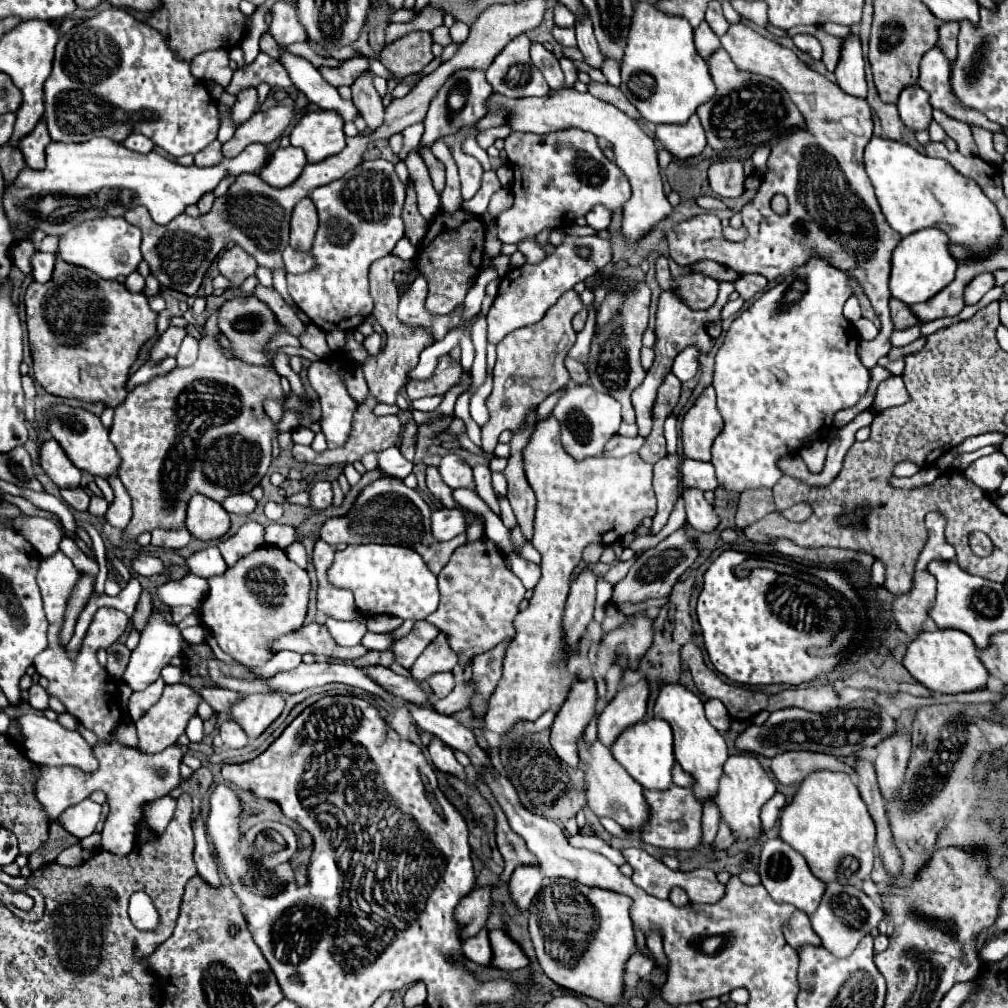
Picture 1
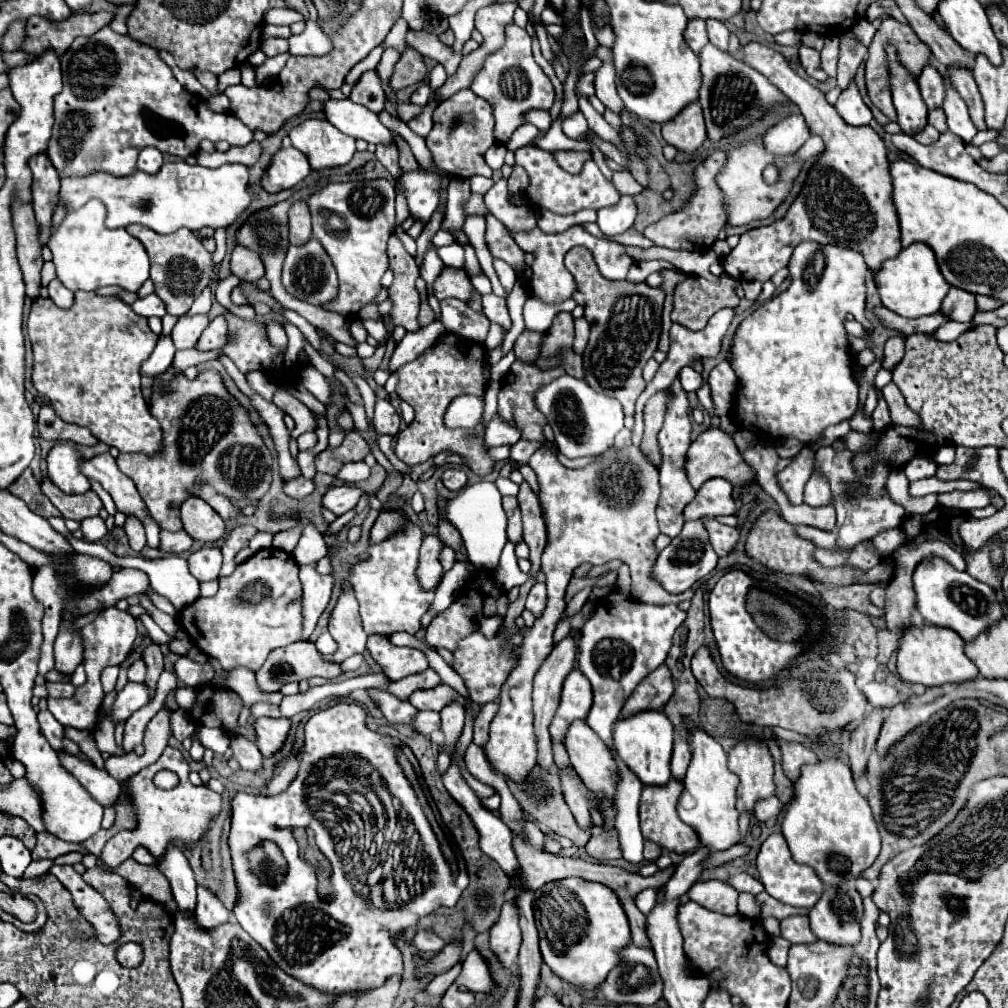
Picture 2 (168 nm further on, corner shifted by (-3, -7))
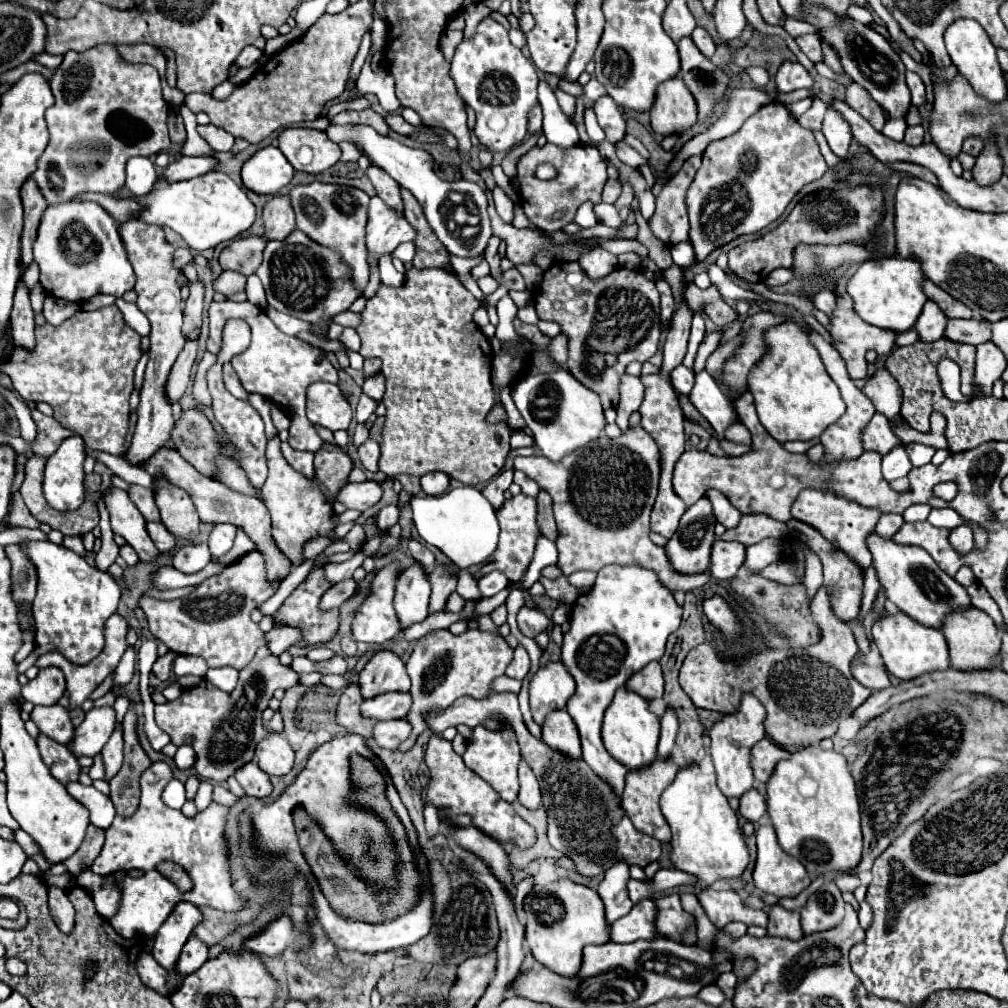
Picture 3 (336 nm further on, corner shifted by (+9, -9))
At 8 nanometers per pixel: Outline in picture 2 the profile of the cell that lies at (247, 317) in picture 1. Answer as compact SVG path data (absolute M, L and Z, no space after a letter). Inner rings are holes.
M217 315L207 325L207 329L201 333L201 337L197 341L197 349L199 351L211 351L217 347L225 347L229 343L229 339L231 339L231 331L229 331L227 319L225 319L225 315Z

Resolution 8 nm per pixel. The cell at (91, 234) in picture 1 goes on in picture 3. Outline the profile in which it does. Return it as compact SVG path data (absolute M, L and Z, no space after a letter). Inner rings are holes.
M71 201L47 207L39 223L33 255L41 271L39 281L45 293L57 299L83 303L97 293L121 297L135 285L133 267L127 259L127 251L123 247L119 229L111 215L103 211L103 207L99 207L97 203ZM81 229L85 229L91 235L89 245L81 241Z

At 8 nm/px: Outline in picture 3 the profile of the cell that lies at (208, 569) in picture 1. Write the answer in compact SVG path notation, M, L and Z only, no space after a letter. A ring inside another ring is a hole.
M189 543L175 551L173 555L173 567L181 573L197 573L211 561L211 553L207 543Z

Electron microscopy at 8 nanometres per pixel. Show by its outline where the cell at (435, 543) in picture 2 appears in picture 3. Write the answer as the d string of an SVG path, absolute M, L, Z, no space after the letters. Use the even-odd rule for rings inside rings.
M411 565L405 573L399 575L395 585L393 605L399 617L401 629L407 629L413 623L421 623L429 615L427 613L429 595L431 595L429 579L427 575L423 575L419 565Z

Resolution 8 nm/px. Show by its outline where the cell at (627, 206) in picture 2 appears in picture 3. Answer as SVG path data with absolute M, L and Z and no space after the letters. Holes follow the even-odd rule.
M621 183L621 187L623 187L621 197L619 197L619 199L617 199L617 203L615 203L615 207L617 207L617 209L621 209L621 207L629 205L629 203L633 201L633 197L635 197L635 191L633 191L631 183Z

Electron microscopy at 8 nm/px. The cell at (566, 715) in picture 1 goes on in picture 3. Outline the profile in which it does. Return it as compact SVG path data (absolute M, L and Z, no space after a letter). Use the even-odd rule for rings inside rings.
M561 661L541 665L529 681L529 703L533 719L541 725L549 711L563 709L575 693L575 681Z

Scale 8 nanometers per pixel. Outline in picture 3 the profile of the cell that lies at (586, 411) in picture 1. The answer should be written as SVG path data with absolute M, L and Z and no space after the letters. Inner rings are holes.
M567 369L527 375L527 379L521 379L515 385L513 401L533 433L537 449L551 461L559 461L563 459L563 455L585 447L587 443L597 439L607 425L599 395L583 387Z

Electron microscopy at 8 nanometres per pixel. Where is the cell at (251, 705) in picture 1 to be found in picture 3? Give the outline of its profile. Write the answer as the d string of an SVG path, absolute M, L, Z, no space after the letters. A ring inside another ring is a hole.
M269 733L269 737L263 739L263 743L259 743L255 759L261 771L265 771L267 775L281 777L293 769L295 755L283 733Z

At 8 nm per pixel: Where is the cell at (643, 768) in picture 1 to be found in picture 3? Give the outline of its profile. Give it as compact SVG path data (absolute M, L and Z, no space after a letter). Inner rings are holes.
M625 685L615 691L611 705L605 711L603 719L603 743L605 749L627 769L639 769L649 765L657 755L657 741L659 741L659 717L649 711L649 701L641 695L629 691Z

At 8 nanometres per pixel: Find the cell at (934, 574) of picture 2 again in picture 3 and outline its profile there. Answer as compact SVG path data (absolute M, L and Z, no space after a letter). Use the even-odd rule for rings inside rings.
M871 533L867 537L867 549L873 555L873 567L879 585L885 591L885 597L893 601L903 613L917 619L921 625L939 629L949 611L971 605L967 589L959 587L953 577L943 573L939 565L931 559L931 555L927 555L927 551L913 545L899 545L893 539L879 537L877 533Z

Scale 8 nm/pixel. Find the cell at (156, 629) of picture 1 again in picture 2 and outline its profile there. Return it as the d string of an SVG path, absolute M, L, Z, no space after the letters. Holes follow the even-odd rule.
M129 681L123 691L117 693L117 699L113 703L113 721L123 721L127 719L133 711L141 709L149 701L149 685L143 683L133 683Z

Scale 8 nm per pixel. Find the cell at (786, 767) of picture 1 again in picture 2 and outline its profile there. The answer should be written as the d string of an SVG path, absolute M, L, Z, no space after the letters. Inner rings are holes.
M781 743L781 751L783 751L783 771L787 775L789 781L797 781L799 779L799 773L801 773L801 767L807 765L807 763L817 763L819 757L803 747L803 745L789 745L789 743Z

